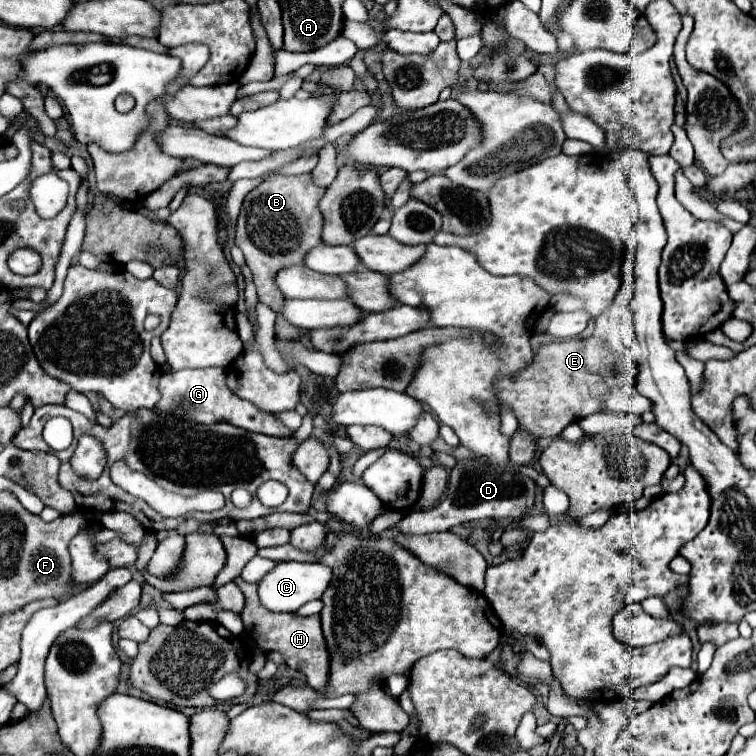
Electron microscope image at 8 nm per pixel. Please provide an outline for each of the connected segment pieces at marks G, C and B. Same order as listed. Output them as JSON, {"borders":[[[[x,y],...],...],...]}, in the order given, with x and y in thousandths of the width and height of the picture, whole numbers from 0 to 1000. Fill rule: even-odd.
{"borders":[[[[274,485],[274,488],[239,488],[231,493],[218,493],[210,504],[210,517],[213,517],[213,530],[208,533],[208,544],[218,544],[261,560],[300,557],[324,570],[348,573],[358,578],[382,578],[382,565],[377,565],[364,549],[343,544],[335,533],[303,517],[303,512],[298,509],[298,488]]],[[[377,742],[366,745],[343,771],[340,771],[340,784],[343,795],[351,806],[361,811],[388,811],[393,803],[411,792],[422,792],[430,776],[438,769],[438,753],[425,747],[425,745],[396,745],[396,742]]],[[[358,229],[321,263],[311,306],[311,324],[324,337],[324,351],[332,356],[343,396],[364,414],[372,409],[374,390],[361,374],[361,364],[382,351],[396,351],[403,335],[425,321],[427,287],[422,279],[422,263],[430,258],[430,253],[433,247],[419,245],[411,229]]]]}

